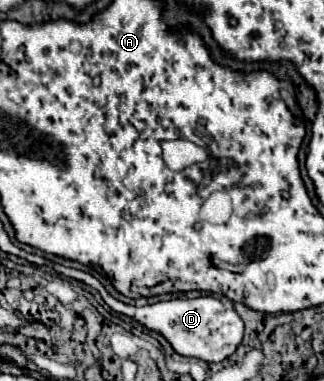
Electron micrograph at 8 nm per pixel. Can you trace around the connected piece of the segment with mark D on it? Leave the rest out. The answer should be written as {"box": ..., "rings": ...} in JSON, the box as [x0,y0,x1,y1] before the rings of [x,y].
{"box":[59,264,243,362],"rings":[[[59,264],[59,274],[65,276],[65,278],[79,280],[79,282],[95,288],[101,294],[101,298],[105,300],[105,304],[109,304],[111,310],[121,312],[121,314],[137,320],[139,324],[147,326],[149,330],[159,332],[161,336],[167,338],[169,344],[173,344],[175,352],[181,354],[181,356],[191,356],[191,358],[199,358],[199,360],[205,360],[205,362],[221,362],[227,356],[231,356],[243,340],[243,320],[237,316],[237,312],[233,308],[225,308],[219,298],[213,298],[213,296],[173,298],[173,300],[167,300],[167,302],[157,302],[157,304],[137,308],[137,306],[123,304],[121,300],[115,300],[103,288],[103,284],[97,278],[93,278],[91,274],[83,272],[83,270],[75,270],[75,268],[67,268],[67,266]]]}

